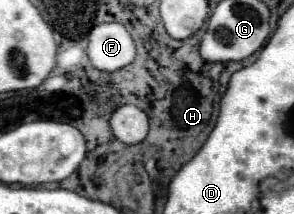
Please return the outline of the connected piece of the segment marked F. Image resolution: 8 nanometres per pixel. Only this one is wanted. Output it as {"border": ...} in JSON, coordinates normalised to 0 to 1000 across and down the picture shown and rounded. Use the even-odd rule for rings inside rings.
{"border":[[[347,107],[299,173],[299,266],[340,332],[401,332],[463,266],[456,182],[408,107]]]}

